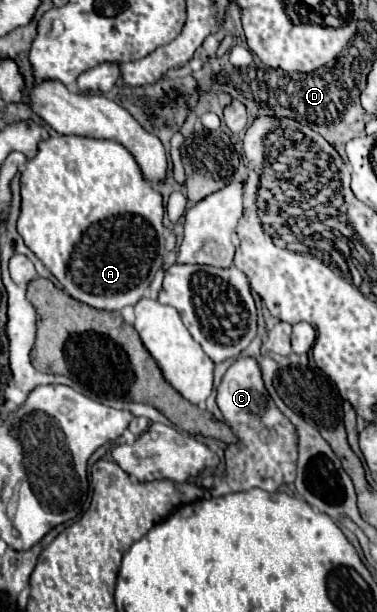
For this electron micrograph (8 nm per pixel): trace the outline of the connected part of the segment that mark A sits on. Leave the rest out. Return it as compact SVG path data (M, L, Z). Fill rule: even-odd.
M50 136L48 140L42 140L38 144L38 154L28 162L26 170L22 172L20 178L20 194L22 194L22 208L18 216L18 234L22 236L24 244L40 258L40 262L52 272L52 276L62 284L62 290L70 294L74 300L88 304L98 310L122 310L128 304L136 304L148 290L154 274L160 270L166 248L164 248L164 226L162 226L162 216L164 216L164 206L162 206L162 196L152 188L150 182L144 180L136 160L132 154L118 142L114 140L94 140L94 138L82 138L82 136Z

